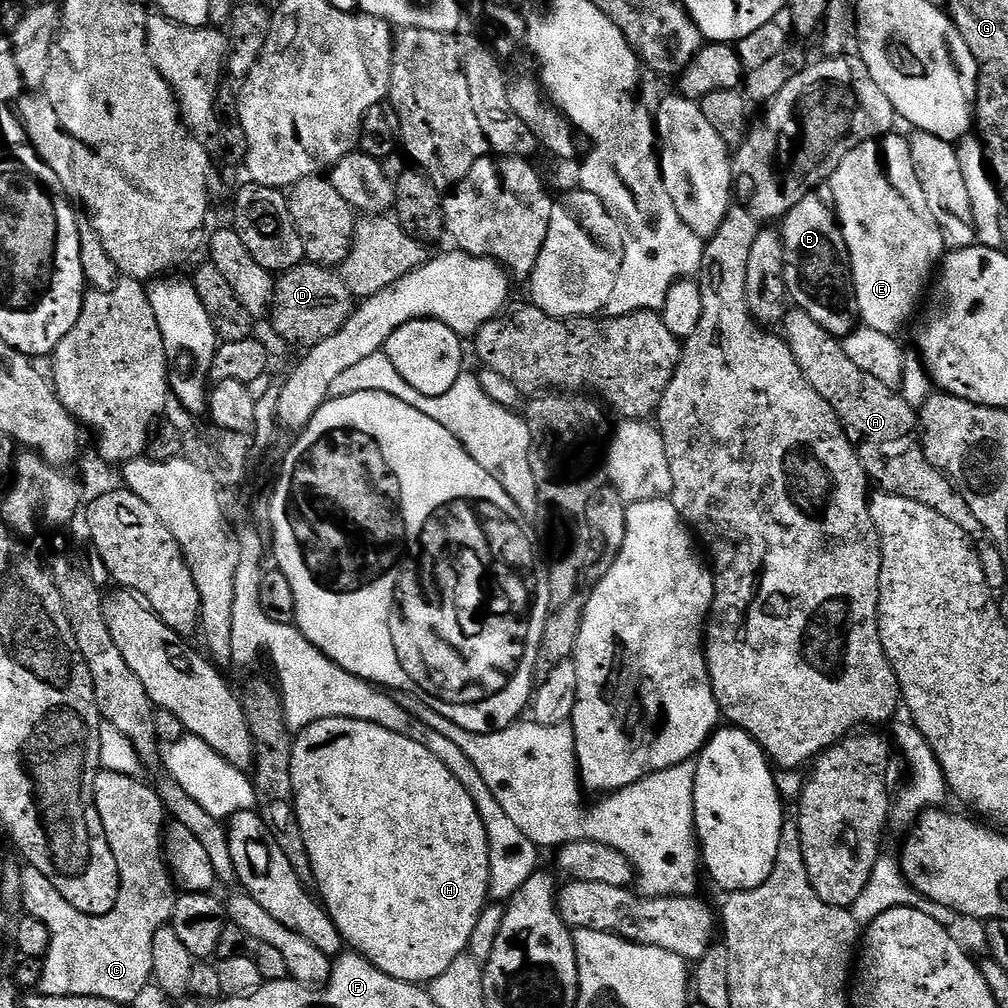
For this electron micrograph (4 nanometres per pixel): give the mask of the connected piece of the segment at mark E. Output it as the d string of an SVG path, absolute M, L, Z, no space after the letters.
M889 134L879 142L860 142L849 147L845 151L848 153L841 158L840 165L832 172L832 196L830 195L850 261L850 283L854 289L854 304L858 309L859 319L863 327L873 328L887 336L896 334L911 318L916 303L919 300L921 303L929 287L929 277L937 271L946 252L940 229L921 209L920 213L912 205L911 198L903 192L908 183L911 185L915 181L916 171L912 166L908 140L896 135Z

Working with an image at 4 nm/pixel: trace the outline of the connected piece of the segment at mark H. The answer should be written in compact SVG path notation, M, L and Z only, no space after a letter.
M350 718L319 720L295 737L292 746L292 785L296 795L296 817L316 878L315 891L323 907L327 908L329 918L340 931L345 945L365 960L369 960L374 967L385 972L390 978L417 986L431 985L432 981L437 980L457 958L469 951L475 924L490 900L490 854L486 826L482 826L482 818L478 818L474 798L470 798L466 786L462 786L462 782L458 782L458 778L454 778L454 774L450 774L450 770L446 770L446 766L438 762L438 758L434 758L434 754L430 754L426 746L402 734L394 734L394 730L386 730L382 726Z

